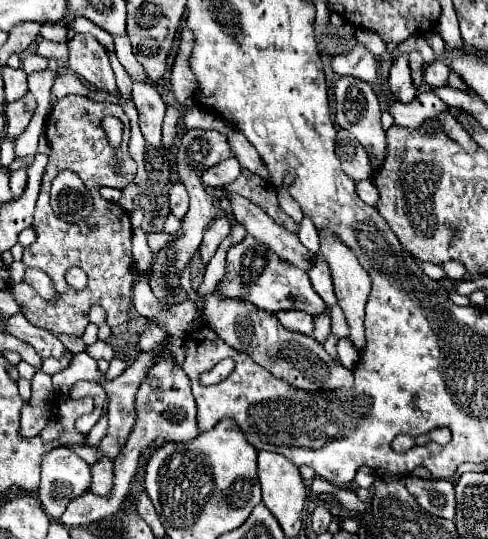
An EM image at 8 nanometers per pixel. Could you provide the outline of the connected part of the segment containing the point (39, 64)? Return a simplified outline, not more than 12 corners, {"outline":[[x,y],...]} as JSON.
{"outline":[[35,53],[23,59],[25,73],[45,71],[47,59]]}

